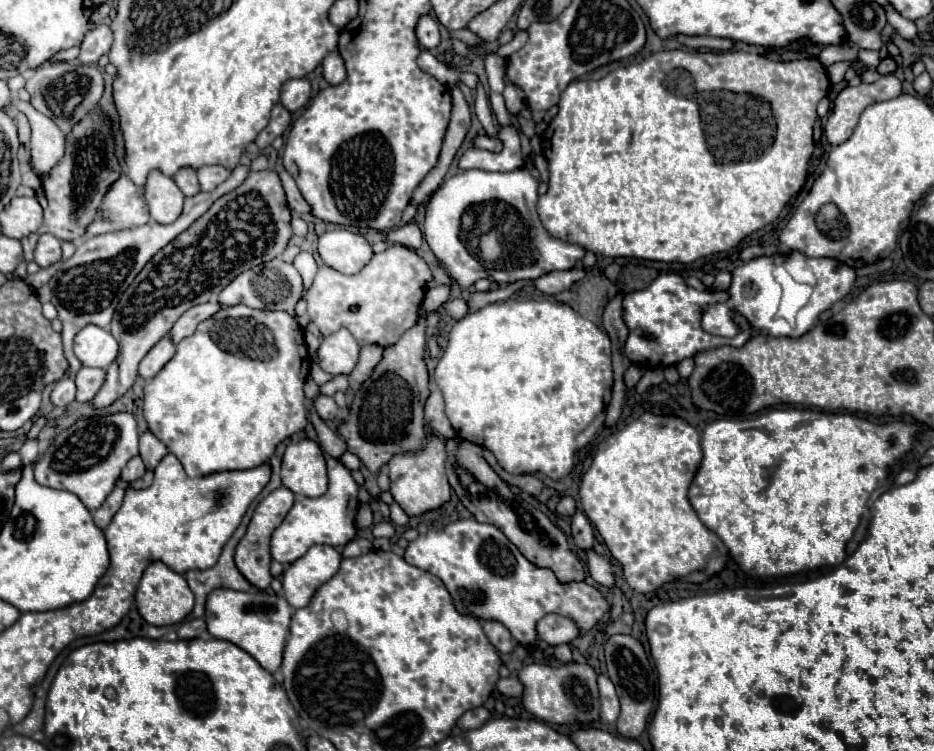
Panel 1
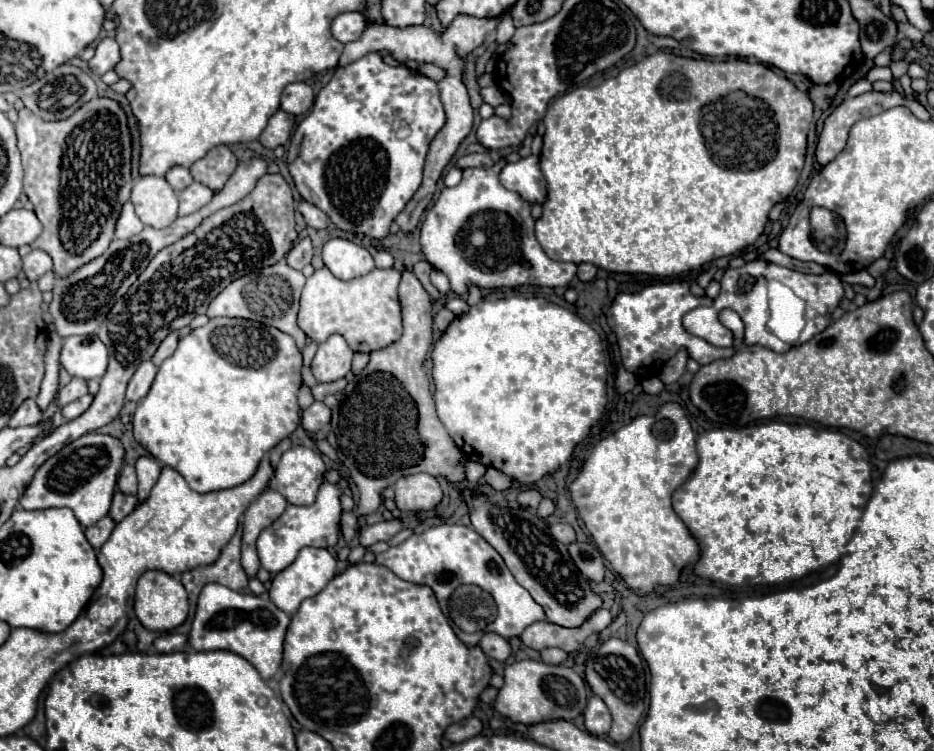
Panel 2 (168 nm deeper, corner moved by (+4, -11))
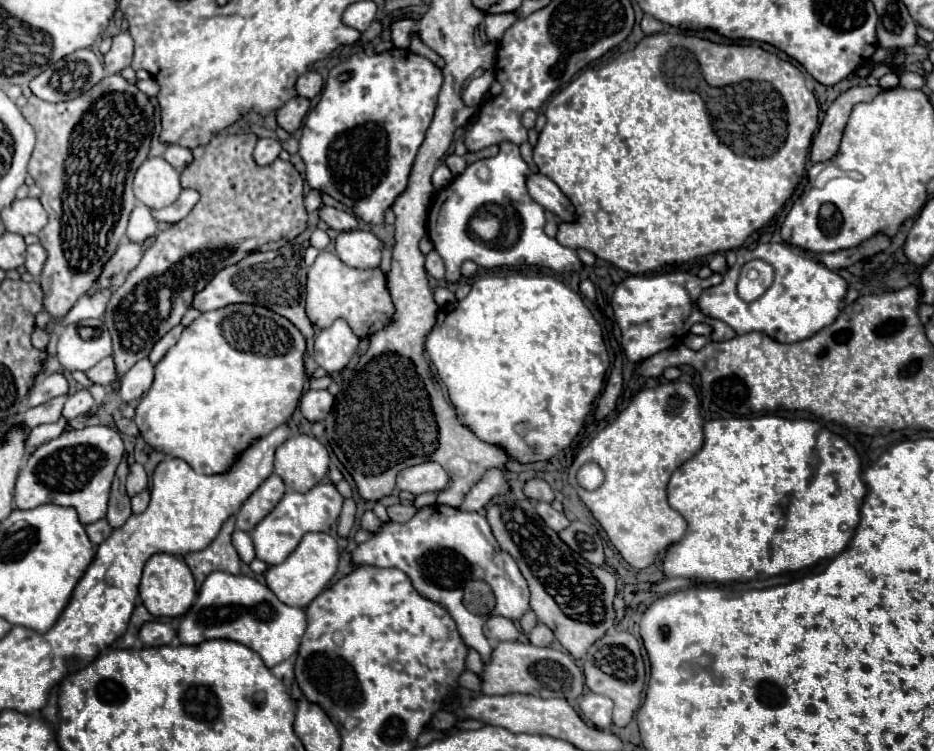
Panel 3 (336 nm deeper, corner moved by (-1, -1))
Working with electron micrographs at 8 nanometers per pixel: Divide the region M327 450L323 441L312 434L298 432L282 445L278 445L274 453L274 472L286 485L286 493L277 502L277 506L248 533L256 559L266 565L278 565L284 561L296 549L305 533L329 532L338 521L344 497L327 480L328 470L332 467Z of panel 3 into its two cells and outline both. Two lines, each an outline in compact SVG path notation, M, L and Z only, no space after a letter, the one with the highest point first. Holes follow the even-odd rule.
M295 433L274 453L274 472L281 477L286 490L306 493L327 481L330 457L323 441L312 434Z
M328 480L315 485L306 493L286 490L282 499L277 502L277 506L274 506L265 518L261 518L261 521L258 521L248 533L253 542L256 559L268 566L278 565L296 549L305 533L329 532L338 521L343 502L344 497Z

